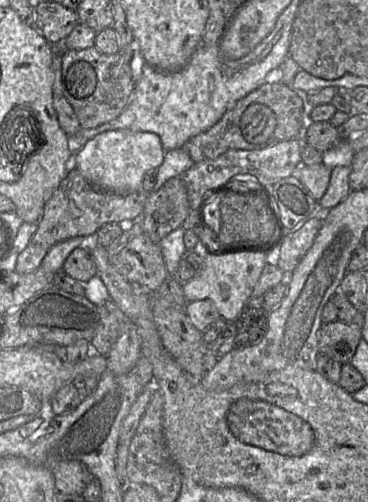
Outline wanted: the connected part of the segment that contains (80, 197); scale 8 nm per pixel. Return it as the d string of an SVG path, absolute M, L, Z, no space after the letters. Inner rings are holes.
M77 169L67 172L46 202L43 215L37 221L37 231L26 248L18 255L16 272L26 274L35 271L41 266L42 260L53 245L73 237L94 236L106 223L118 223L125 230L126 225L139 219L147 194L143 191L132 194L102 191L90 185Z

